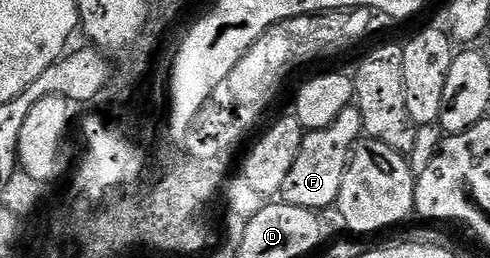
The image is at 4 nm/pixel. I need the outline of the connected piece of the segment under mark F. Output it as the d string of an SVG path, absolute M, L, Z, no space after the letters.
M350 105L340 113L338 120L334 120L334 124L305 133L298 160L294 160L290 176L286 176L283 201L289 202L291 206L317 212L324 212L327 206L335 207L336 197L342 188L342 176L348 167L348 154L352 151L352 145L362 137L363 129L362 116L355 105Z

